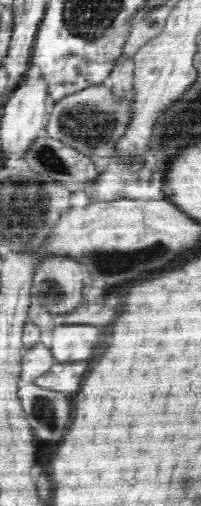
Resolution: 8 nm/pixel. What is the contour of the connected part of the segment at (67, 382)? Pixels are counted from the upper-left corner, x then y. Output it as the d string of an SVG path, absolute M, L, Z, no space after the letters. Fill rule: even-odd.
M87 360L73 363L54 363L49 372L35 378L33 382L41 388L48 388L57 392L68 393L74 396L83 382L83 374L87 372Z

